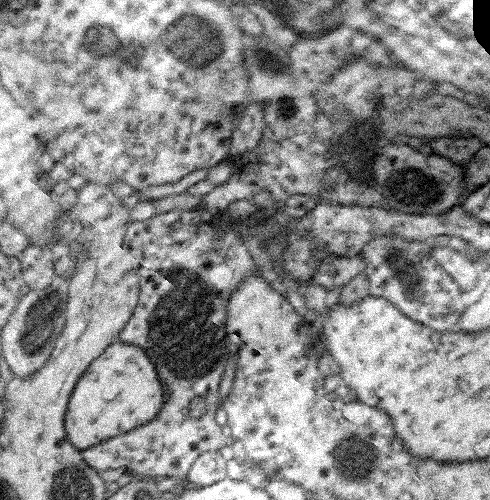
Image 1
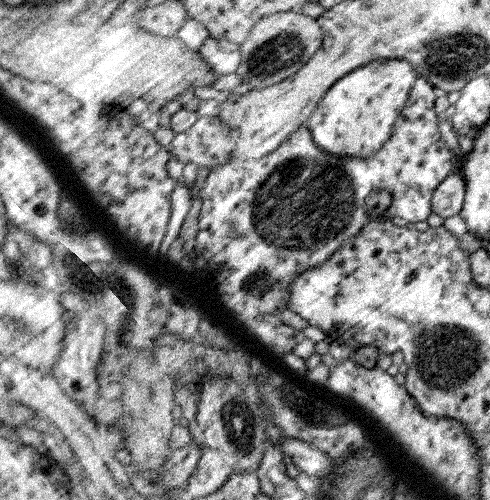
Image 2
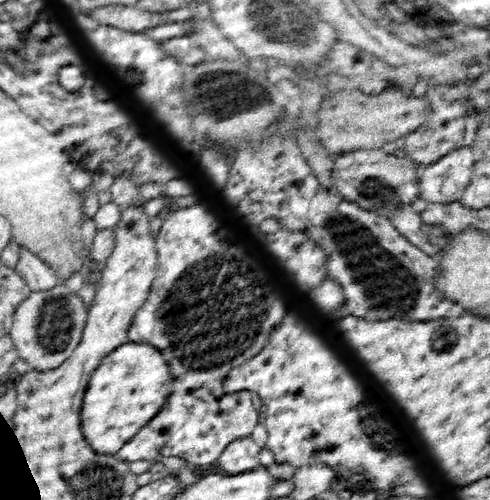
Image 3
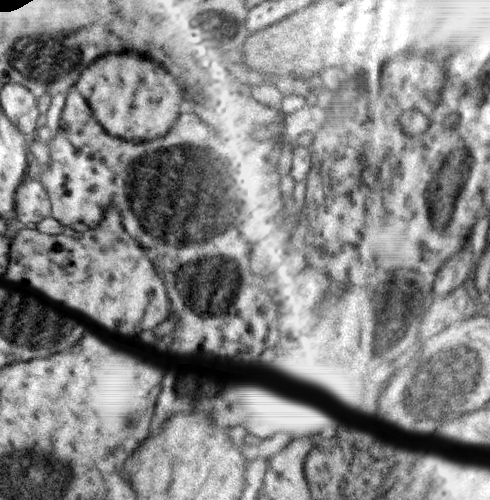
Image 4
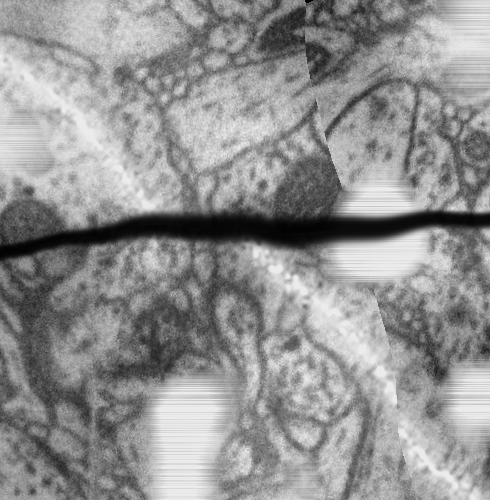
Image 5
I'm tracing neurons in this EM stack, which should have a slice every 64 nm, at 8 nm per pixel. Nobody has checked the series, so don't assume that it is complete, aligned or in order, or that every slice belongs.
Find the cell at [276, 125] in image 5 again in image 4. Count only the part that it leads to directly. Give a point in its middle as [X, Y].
[43, 28]

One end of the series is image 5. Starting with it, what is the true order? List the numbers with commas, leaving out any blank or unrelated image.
5, 1, 2, 3, 4

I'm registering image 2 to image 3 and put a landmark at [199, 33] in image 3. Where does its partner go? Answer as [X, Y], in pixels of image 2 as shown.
[20, 255]

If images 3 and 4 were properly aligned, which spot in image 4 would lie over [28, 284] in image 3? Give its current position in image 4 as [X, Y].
[252, 11]

